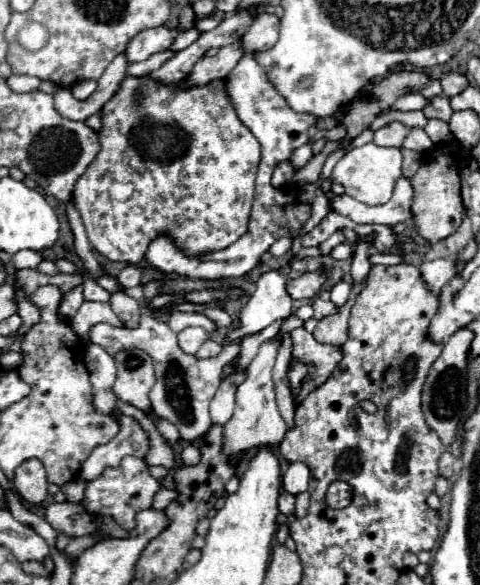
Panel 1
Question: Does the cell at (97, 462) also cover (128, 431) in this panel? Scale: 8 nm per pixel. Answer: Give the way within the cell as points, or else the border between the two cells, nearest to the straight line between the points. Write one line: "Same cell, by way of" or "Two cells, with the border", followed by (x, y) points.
Same cell, by way of (98, 457)

